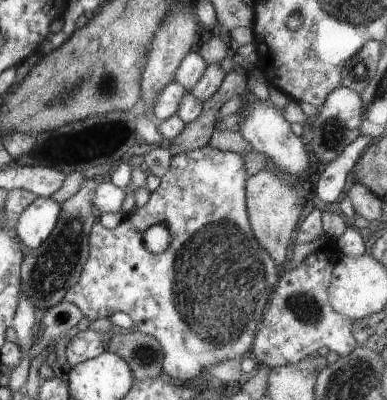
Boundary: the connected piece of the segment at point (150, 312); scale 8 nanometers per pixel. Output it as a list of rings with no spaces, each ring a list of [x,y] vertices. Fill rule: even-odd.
[[[207,144],[173,155],[169,170],[141,208],[134,207],[112,229],[94,223],[88,238],[87,260],[77,282],[61,301],[77,306],[82,317],[89,321],[108,318],[117,311],[128,314],[137,332],[153,336],[159,342],[163,354],[161,371],[178,384],[205,375],[204,368],[208,366],[248,355],[280,268],[251,232],[245,206],[245,181],[243,153],[223,152]],[[152,224],[161,224],[169,231],[169,244],[159,254],[145,250],[141,240],[143,231]]]

